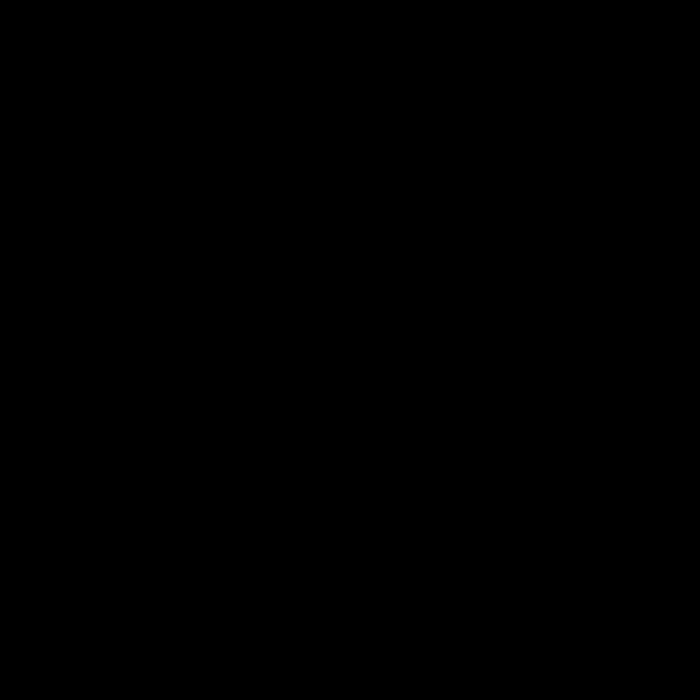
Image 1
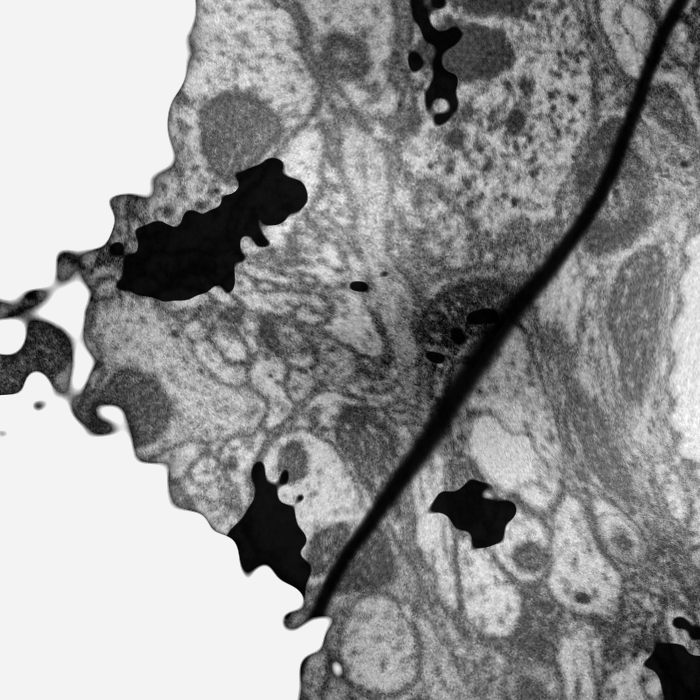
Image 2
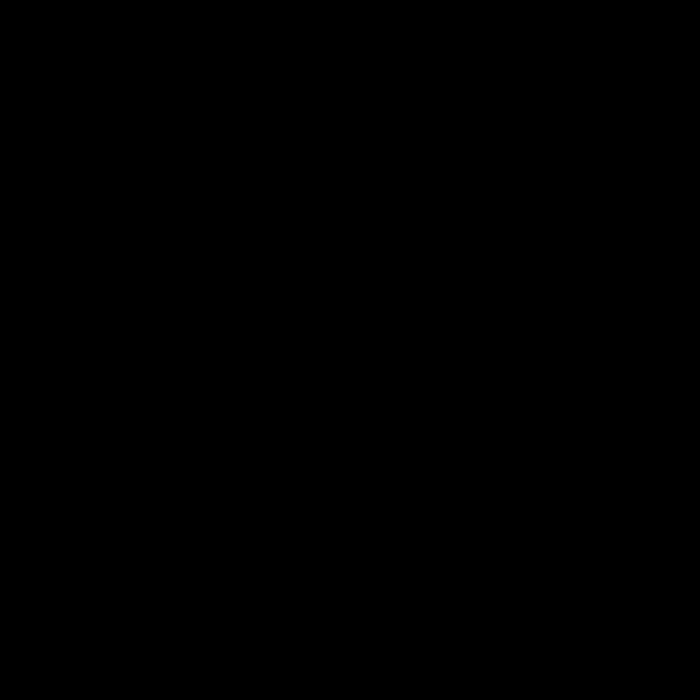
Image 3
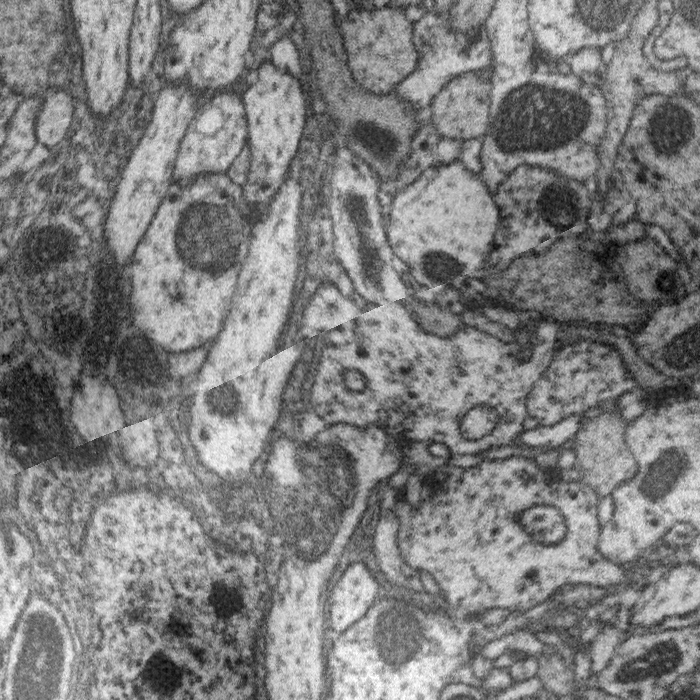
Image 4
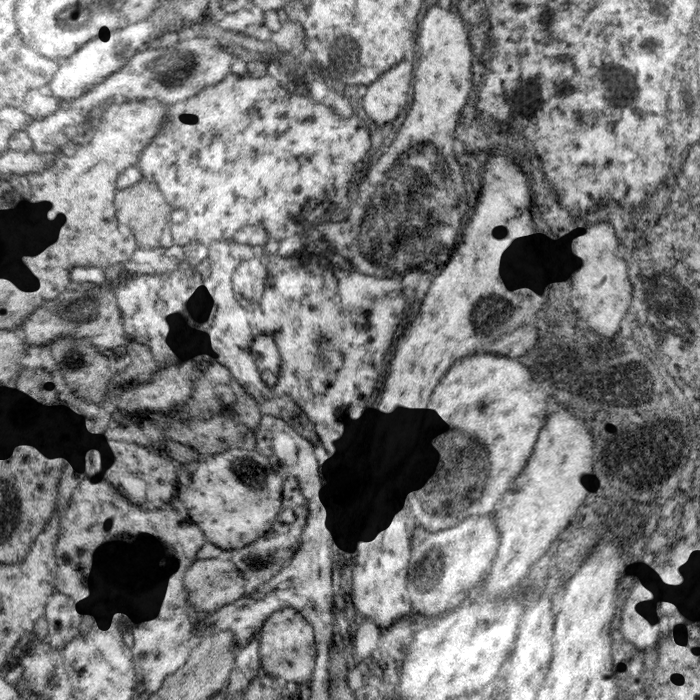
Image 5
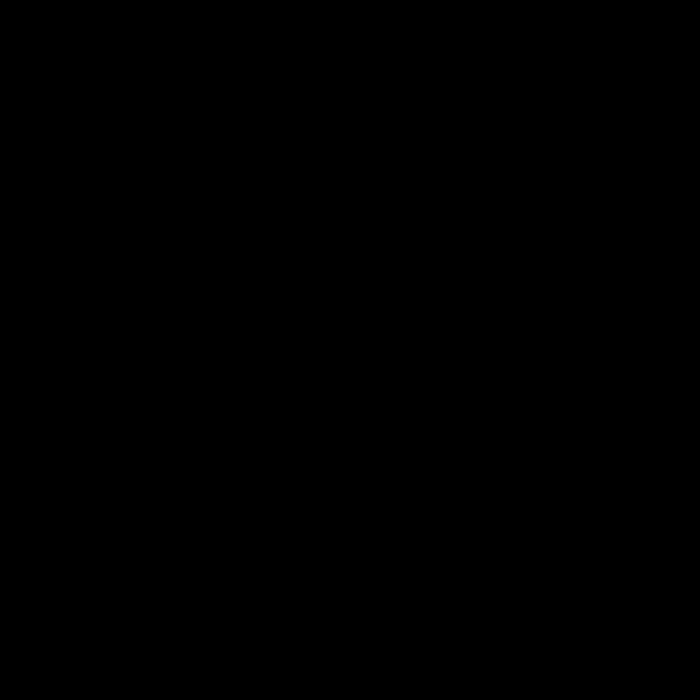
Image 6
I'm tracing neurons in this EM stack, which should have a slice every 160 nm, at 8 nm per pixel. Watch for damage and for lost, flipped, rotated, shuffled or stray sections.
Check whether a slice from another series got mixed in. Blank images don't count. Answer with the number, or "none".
none

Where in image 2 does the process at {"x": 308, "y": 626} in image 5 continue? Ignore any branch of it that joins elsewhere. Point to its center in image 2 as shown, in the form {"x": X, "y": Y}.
{"x": 377, "y": 652}

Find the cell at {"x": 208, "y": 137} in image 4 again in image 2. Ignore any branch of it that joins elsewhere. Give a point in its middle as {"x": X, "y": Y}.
{"x": 519, "y": 547}

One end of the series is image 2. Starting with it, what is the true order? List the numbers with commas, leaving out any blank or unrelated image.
2, 4, 5

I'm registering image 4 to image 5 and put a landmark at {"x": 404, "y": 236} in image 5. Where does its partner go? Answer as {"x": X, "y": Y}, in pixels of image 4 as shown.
{"x": 321, "y": 467}

